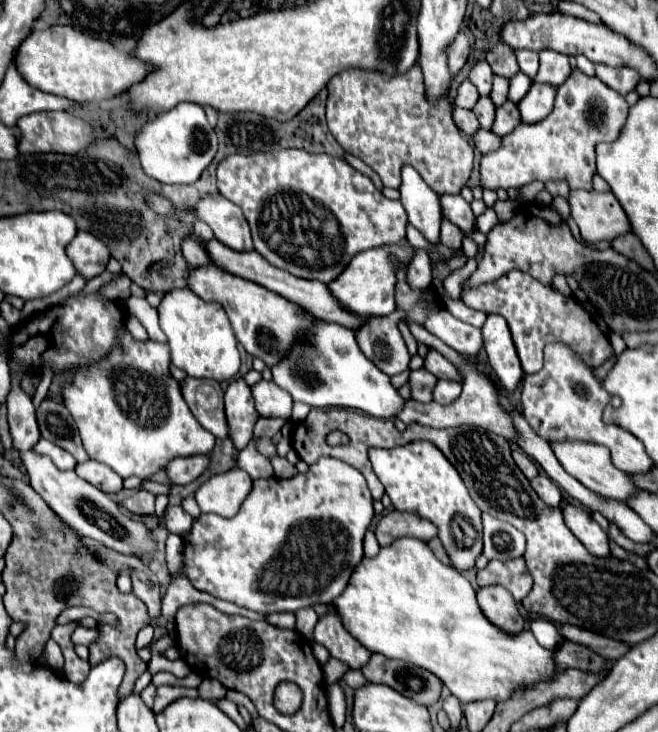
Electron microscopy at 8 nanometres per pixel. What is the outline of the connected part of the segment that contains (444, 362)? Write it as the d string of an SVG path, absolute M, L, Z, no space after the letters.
M430 349L428 351L428 357L424 361L424 367L436 375L436 379L446 379L446 381L456 381L456 383L462 383L462 373L446 359L442 357L436 349Z

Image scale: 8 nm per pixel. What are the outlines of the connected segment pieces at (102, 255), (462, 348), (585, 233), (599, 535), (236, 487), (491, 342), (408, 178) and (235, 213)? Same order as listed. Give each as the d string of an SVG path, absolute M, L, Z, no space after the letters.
M80 231L72 239L72 243L66 247L66 255L72 259L78 275L82 275L86 281L104 273L110 259L108 247L88 231Z
M440 309L428 319L424 319L424 329L448 343L452 349L458 353L468 353L468 355L478 355L482 349L482 333L480 329L452 317L446 309Z
M570 189L568 205L572 219L580 227L582 239L596 243L602 239L616 239L630 233L628 217L614 197L614 193L598 193L584 189Z
M564 505L562 507L564 523L574 533L574 537L596 557L608 557L608 535L602 527L592 519L592 513L580 505Z
M242 469L216 473L204 481L194 493L202 513L216 513L222 517L236 515L240 503L252 489L252 479Z
M488 315L482 333L484 333L484 351L488 355L492 371L498 377L498 383L506 391L514 391L524 371L520 367L520 359L516 355L516 347L508 331L508 323L500 315Z
M412 167L402 169L400 201L406 209L410 225L414 225L430 243L440 243L440 201Z
M206 195L202 197L194 211L196 219L208 223L214 231L214 237L232 247L234 251L252 251L252 237L250 227L234 203L224 199L222 195Z

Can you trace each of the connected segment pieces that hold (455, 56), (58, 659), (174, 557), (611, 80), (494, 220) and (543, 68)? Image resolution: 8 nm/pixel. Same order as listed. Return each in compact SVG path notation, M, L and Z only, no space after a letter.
M458 33L456 35L456 41L450 43L446 55L448 55L448 69L450 69L450 75L452 79L456 77L456 73L462 69L462 65L466 63L466 57L468 57L468 37L464 33Z
M50 639L50 641L46 643L46 647L44 647L44 659L46 659L46 663L48 663L52 669L56 669L56 671L62 669L64 657L62 657L62 651L60 651L60 647L58 647L56 641Z
M182 537L166 539L166 563L172 573L176 573L178 567L182 565Z
M596 65L596 77L606 83L606 87L612 87L612 91L620 91L620 95L628 95L634 91L636 83L640 81L640 75L634 69L628 67L606 67L606 65Z
M493 208L487 209L476 218L476 227L484 234L487 234L496 224L498 224L498 218Z
M550 49L539 52L540 65L534 83L544 83L552 87L560 87L568 75L572 73L568 56Z

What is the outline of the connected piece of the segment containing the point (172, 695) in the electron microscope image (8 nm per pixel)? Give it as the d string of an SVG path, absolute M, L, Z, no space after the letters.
M164 685L164 687L158 687L158 693L156 693L156 701L154 701L154 707L152 711L154 713L160 713L164 707L168 707L172 701L180 699L180 697L198 697L198 691L196 689L190 689L190 687L170 687L170 685Z

